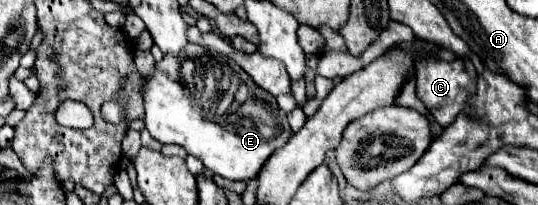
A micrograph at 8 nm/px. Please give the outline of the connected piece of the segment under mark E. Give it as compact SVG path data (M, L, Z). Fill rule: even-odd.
M193 42L177 58L181 68L179 60L171 60L167 54L155 64L151 76L143 76L143 120L149 134L161 144L183 146L187 154L199 158L213 174L229 180L251 180L265 160L291 136L285 112L231 58Z

